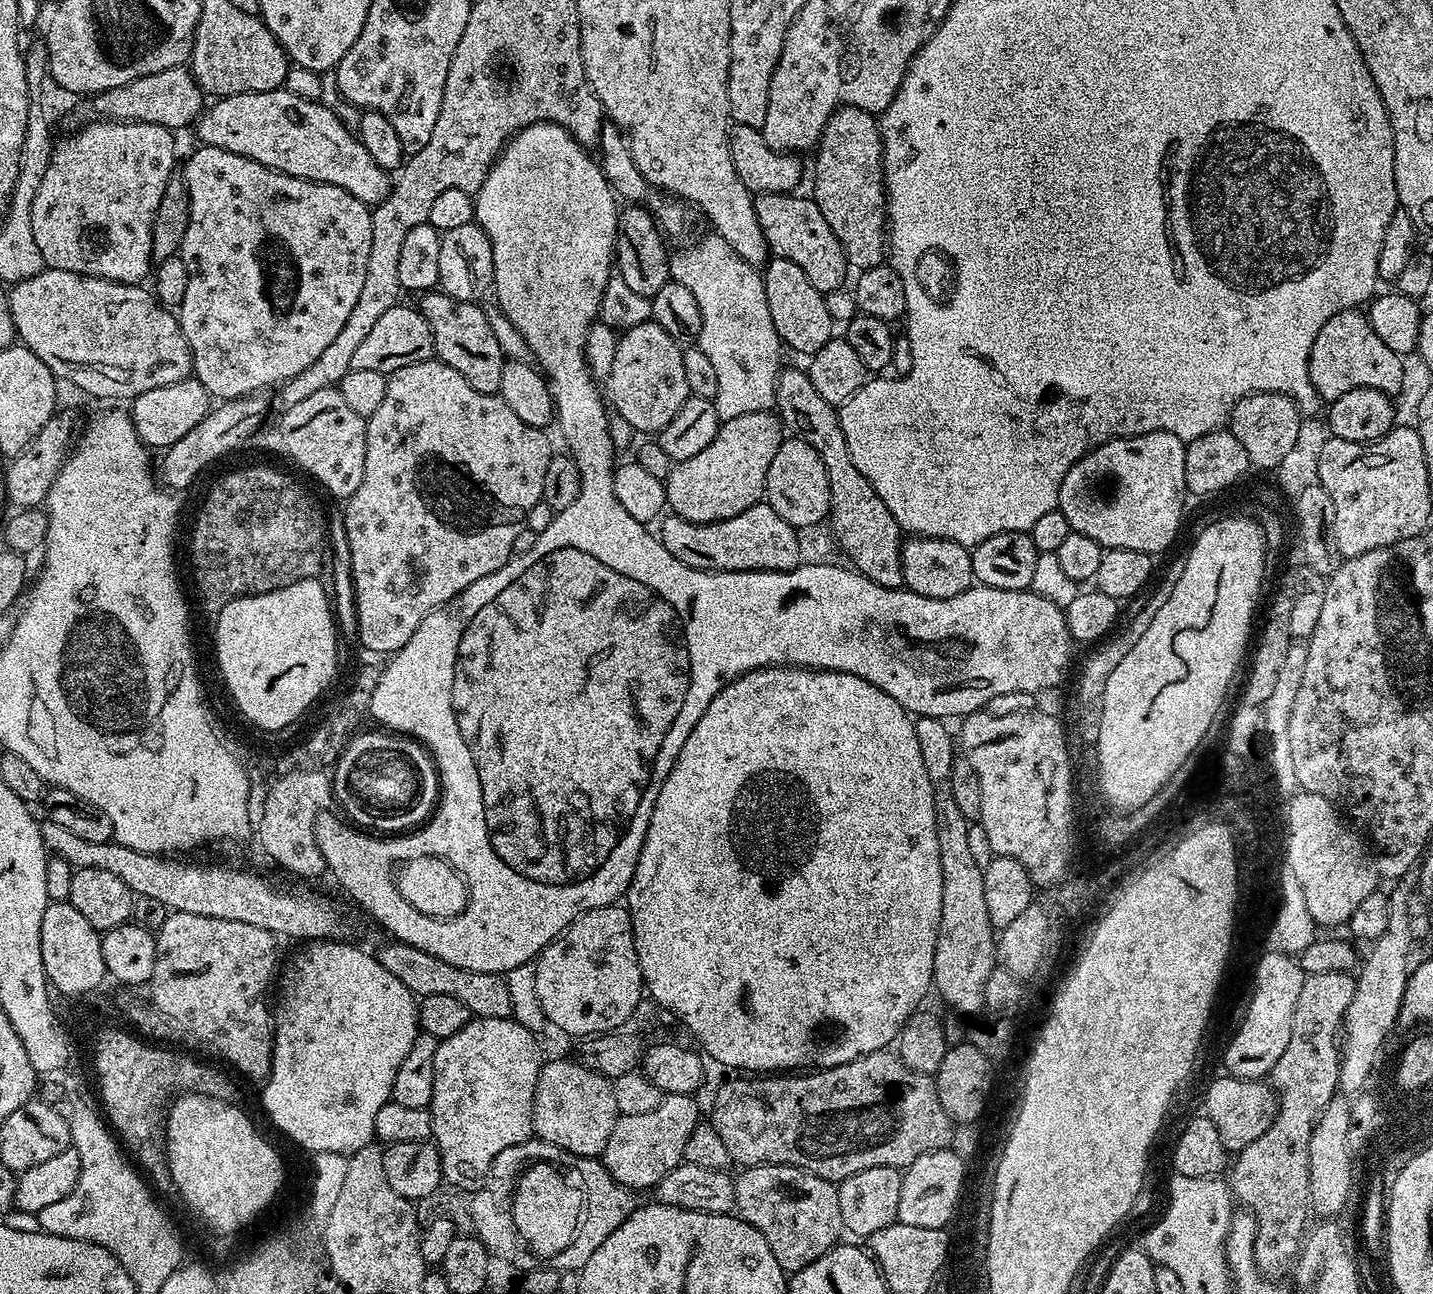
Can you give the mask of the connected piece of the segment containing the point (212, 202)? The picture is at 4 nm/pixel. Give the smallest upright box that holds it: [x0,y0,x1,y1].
[178,146,372,402]

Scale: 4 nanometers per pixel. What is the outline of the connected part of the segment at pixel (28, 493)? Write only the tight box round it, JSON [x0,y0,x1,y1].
[2,411,77,509]

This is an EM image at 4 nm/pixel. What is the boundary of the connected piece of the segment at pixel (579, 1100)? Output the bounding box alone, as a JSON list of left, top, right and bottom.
[532,1059,617,1158]

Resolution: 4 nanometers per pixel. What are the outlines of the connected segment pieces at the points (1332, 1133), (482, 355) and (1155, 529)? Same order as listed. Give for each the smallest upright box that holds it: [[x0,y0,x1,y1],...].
[[1310,1094,1354,1218],[418,290,505,395],[1058,432,1186,554]]

